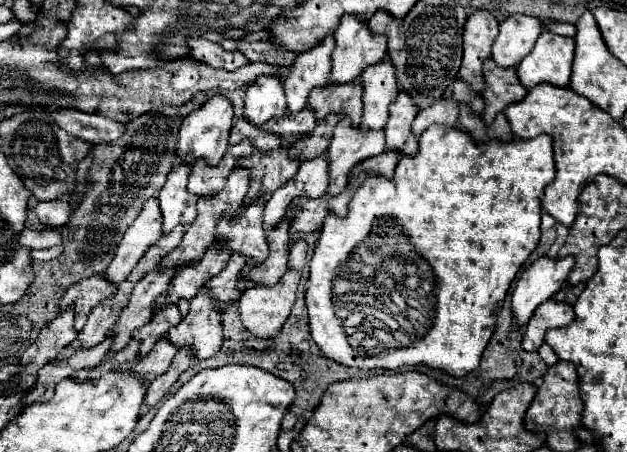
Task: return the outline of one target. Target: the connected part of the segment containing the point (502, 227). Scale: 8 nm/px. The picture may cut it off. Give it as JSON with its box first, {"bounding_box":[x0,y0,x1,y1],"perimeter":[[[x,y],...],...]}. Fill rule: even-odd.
{"bounding_box":[306,124,556,378],"perimeter":[[[434,124],[420,134],[416,156],[402,156],[398,160],[392,180],[380,176],[366,178],[350,200],[346,218],[338,218],[336,214],[326,216],[314,256],[310,260],[306,308],[310,334],[320,352],[328,360],[360,370],[428,366],[456,378],[476,370],[494,332],[496,318],[492,316],[502,306],[516,272],[538,246],[542,214],[540,196],[546,184],[554,180],[556,172],[552,156],[552,138],[544,134],[532,140],[490,140],[488,144],[476,144],[470,134],[462,132],[460,128]],[[352,254],[354,270],[362,270],[362,264],[366,264],[366,270],[372,270],[374,286],[382,286],[396,304],[412,304],[412,312],[416,312],[416,340],[406,336],[406,344],[400,342],[392,352],[386,352],[386,356],[360,356],[358,328],[346,326],[344,320],[336,316],[332,286],[338,276],[338,266]],[[420,302],[422,314],[416,310],[416,304]]]}

